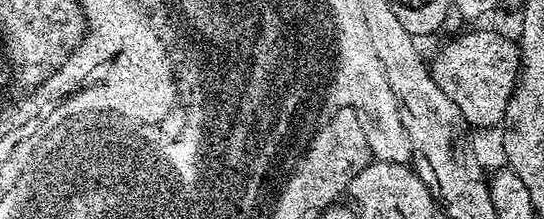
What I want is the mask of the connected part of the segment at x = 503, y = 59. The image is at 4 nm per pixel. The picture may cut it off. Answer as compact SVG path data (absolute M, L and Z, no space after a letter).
M466 31L463 35L456 36L451 43L444 44L435 53L434 60L429 60L428 66L431 79L455 103L463 120L471 128L497 127L501 124L510 94L518 81L520 52L513 38L505 39L494 31Z

